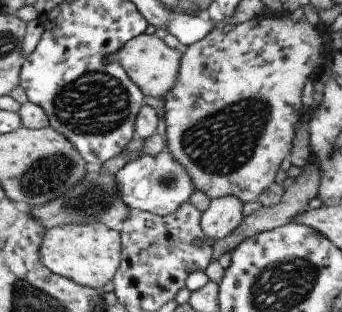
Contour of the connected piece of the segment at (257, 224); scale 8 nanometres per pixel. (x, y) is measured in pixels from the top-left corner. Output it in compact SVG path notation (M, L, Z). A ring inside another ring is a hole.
M310 162L306 168L308 173L297 176L295 178L295 183L284 189L283 196L277 205L271 208L261 206L259 209L255 209L251 215L244 217L241 223L239 223L239 225L237 225L229 235L223 237L221 240L215 240L210 260L218 260L223 253L231 254L249 237L294 222L300 214L303 214L307 209L309 209L308 203L310 203L313 198L317 197L320 185L320 169Z

